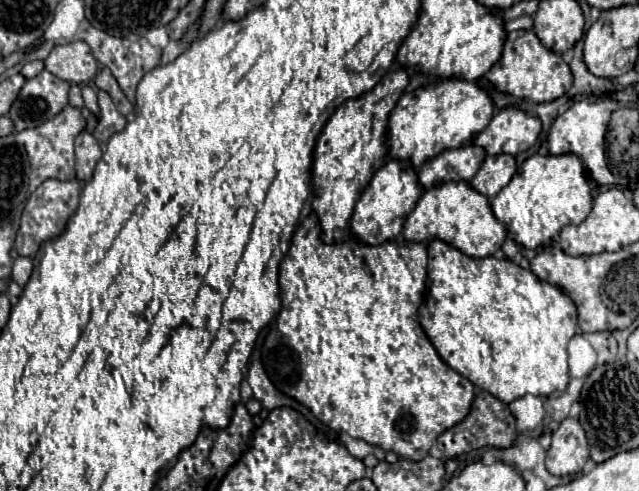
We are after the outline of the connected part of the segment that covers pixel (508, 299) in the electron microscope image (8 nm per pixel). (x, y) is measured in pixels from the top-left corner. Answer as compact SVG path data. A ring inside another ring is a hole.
M431 240L427 252L427 294L419 308L419 322L439 356L461 376L505 404L525 394L545 398L555 390L563 392L569 382L567 344L577 330L573 300L561 288L539 280L531 270L517 266L509 258L471 258L443 240Z

